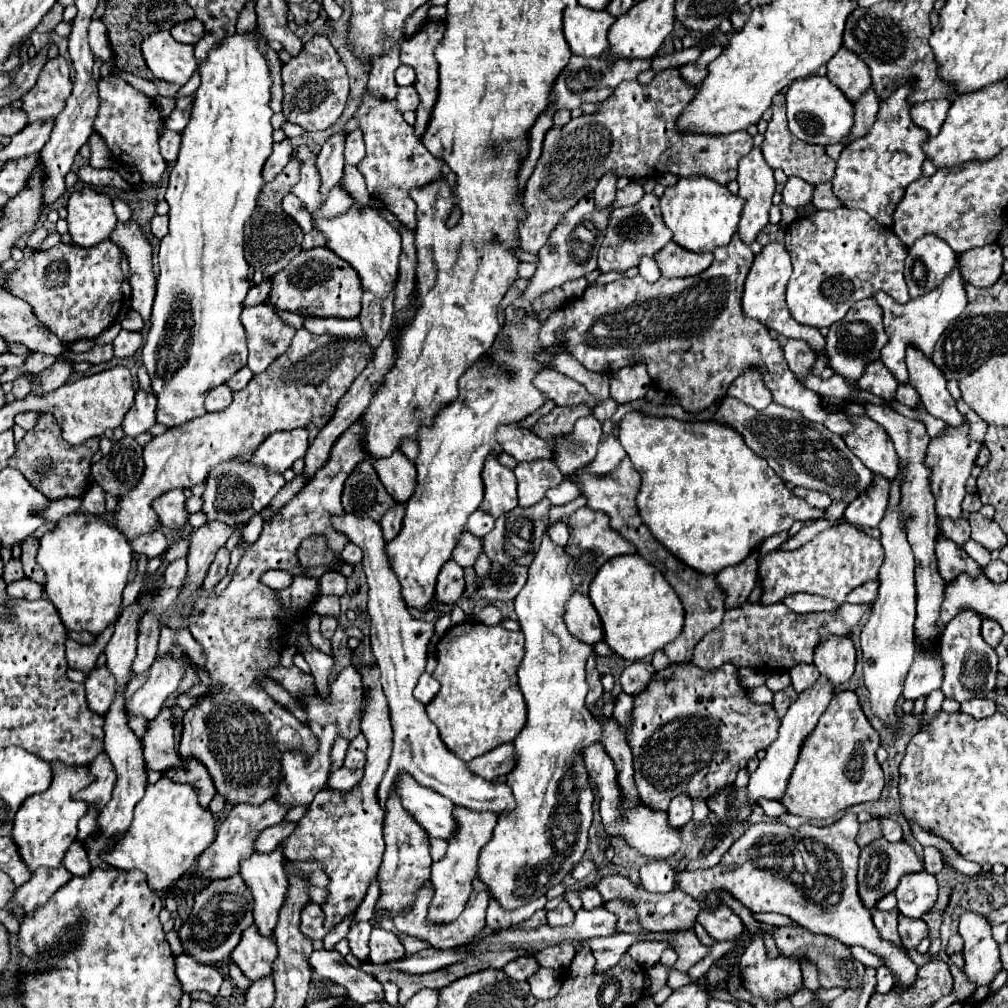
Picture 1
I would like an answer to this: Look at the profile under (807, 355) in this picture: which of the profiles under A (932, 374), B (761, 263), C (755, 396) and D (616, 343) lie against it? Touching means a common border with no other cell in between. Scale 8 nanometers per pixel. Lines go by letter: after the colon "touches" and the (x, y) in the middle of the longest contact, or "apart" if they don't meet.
A: apart
B: touches (805, 344)
C: apart
D: touches (788, 367)

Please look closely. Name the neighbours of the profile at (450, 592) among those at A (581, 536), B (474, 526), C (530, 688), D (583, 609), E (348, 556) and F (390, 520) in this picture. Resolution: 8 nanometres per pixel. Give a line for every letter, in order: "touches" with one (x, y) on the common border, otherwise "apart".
A: apart
B: apart
C: apart
D: apart
E: apart
F: apart

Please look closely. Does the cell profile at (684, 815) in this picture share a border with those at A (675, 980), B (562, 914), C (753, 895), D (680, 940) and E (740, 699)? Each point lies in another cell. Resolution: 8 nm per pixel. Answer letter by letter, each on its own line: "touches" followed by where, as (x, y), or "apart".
A: apart
B: apart
C: apart
D: apart
E: touches (677, 795)

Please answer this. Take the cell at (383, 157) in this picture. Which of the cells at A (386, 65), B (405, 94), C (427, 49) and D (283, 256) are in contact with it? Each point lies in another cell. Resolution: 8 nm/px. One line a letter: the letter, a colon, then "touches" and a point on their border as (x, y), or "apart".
A: touches (377, 97)
B: touches (397, 107)
C: touches (415, 132)
D: apart

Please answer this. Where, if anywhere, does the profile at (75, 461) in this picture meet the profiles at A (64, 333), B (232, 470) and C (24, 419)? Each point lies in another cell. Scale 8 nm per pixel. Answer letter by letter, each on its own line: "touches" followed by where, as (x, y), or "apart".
A: apart
B: apart
C: touches (36, 423)

